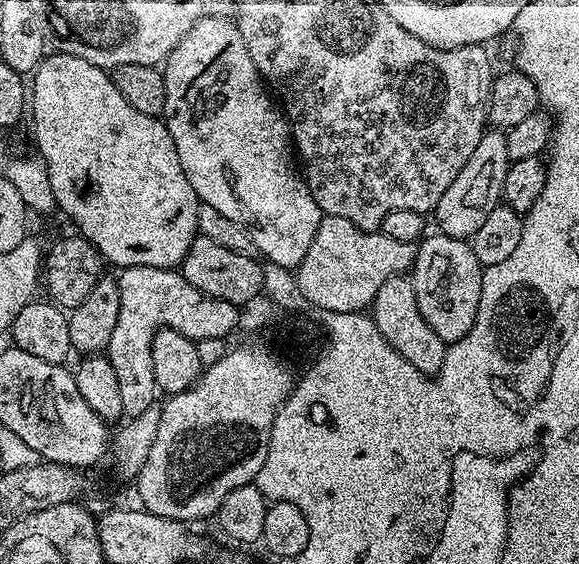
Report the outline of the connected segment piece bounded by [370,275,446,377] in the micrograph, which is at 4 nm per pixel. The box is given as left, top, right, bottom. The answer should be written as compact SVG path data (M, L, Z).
M407 275L390 278L380 287L376 297L372 299L370 315L382 338L386 338L386 342L390 342L390 346L398 350L402 358L410 361L425 376L433 377L439 372L446 345L438 338L438 334L434 334L434 330L430 330L426 318L422 318L418 310L418 298L414 298L414 286Z

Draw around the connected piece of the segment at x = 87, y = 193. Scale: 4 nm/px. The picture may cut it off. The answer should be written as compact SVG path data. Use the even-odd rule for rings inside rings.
M53 51L45 55L44 61L38 65L30 76L30 120L32 116L32 136L36 139L39 159L48 171L50 190L56 199L56 207L65 212L77 224L79 235L90 241L99 250L101 256L109 265L117 264L117 269L123 270L134 266L154 266L155 268L179 269L180 263L186 258L186 250L196 240L198 235L198 210L200 199L196 197L194 186L186 178L182 170L182 162L178 162L178 150L174 146L174 138L170 138L170 130L164 125L163 119L142 114L142 110L134 110L126 98L114 86L111 75L105 69L86 62L86 58L78 58L74 54Z

